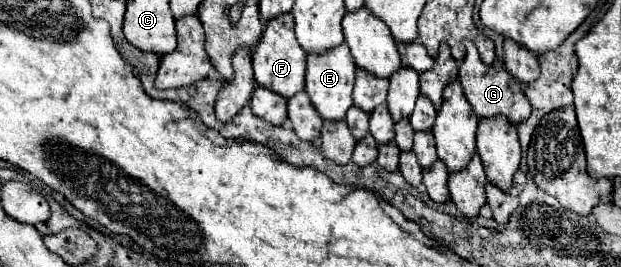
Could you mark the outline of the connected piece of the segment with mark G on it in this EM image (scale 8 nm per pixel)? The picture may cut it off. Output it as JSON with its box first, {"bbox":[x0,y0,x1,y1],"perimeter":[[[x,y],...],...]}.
{"bbox":[458,41,532,125],"perimeter":[[[466,41],[466,57],[460,65],[458,79],[462,83],[462,89],[464,89],[468,103],[472,105],[472,109],[478,117],[504,115],[512,125],[518,125],[518,123],[526,121],[526,117],[530,117],[532,109],[530,109],[530,103],[528,103],[522,87],[518,85],[518,81],[514,81],[514,77],[510,77],[504,67],[500,67],[500,69],[486,67],[480,61],[480,55],[478,55],[476,45],[472,41]]]}

